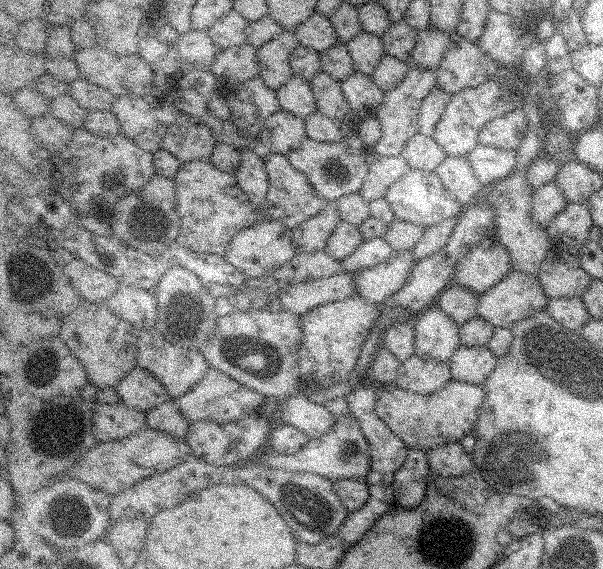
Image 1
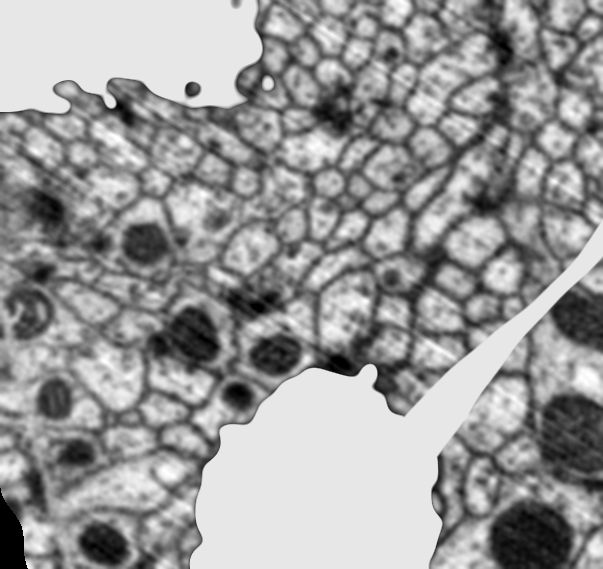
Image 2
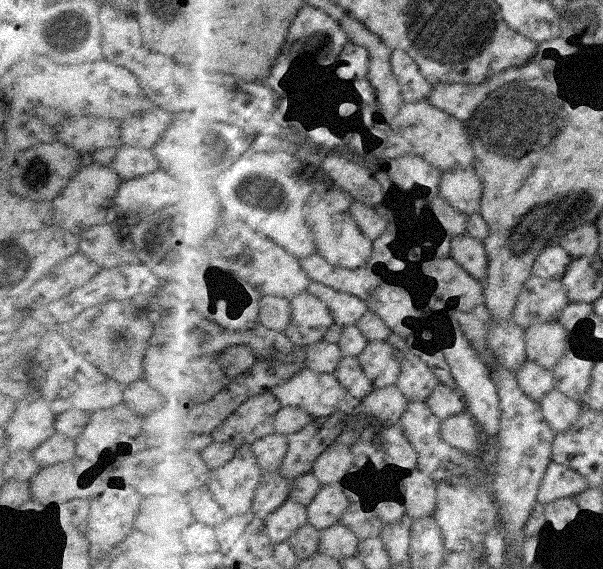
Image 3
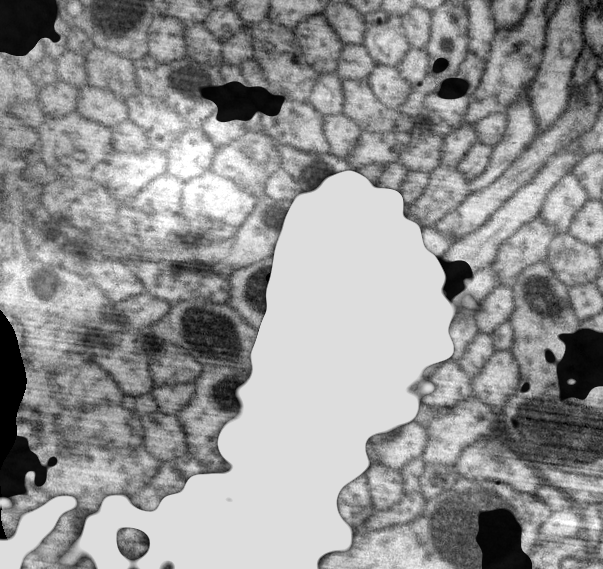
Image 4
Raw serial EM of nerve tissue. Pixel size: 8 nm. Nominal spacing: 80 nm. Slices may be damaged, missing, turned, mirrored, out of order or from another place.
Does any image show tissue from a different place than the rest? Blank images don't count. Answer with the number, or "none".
none

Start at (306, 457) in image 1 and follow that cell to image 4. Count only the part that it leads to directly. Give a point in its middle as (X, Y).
(409, 444)

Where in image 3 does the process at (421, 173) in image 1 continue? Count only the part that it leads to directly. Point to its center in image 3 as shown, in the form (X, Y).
(381, 360)

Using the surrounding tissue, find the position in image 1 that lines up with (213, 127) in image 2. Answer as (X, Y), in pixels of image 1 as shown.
(237, 121)

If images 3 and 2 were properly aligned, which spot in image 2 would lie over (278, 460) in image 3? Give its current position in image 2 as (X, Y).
(285, 84)

